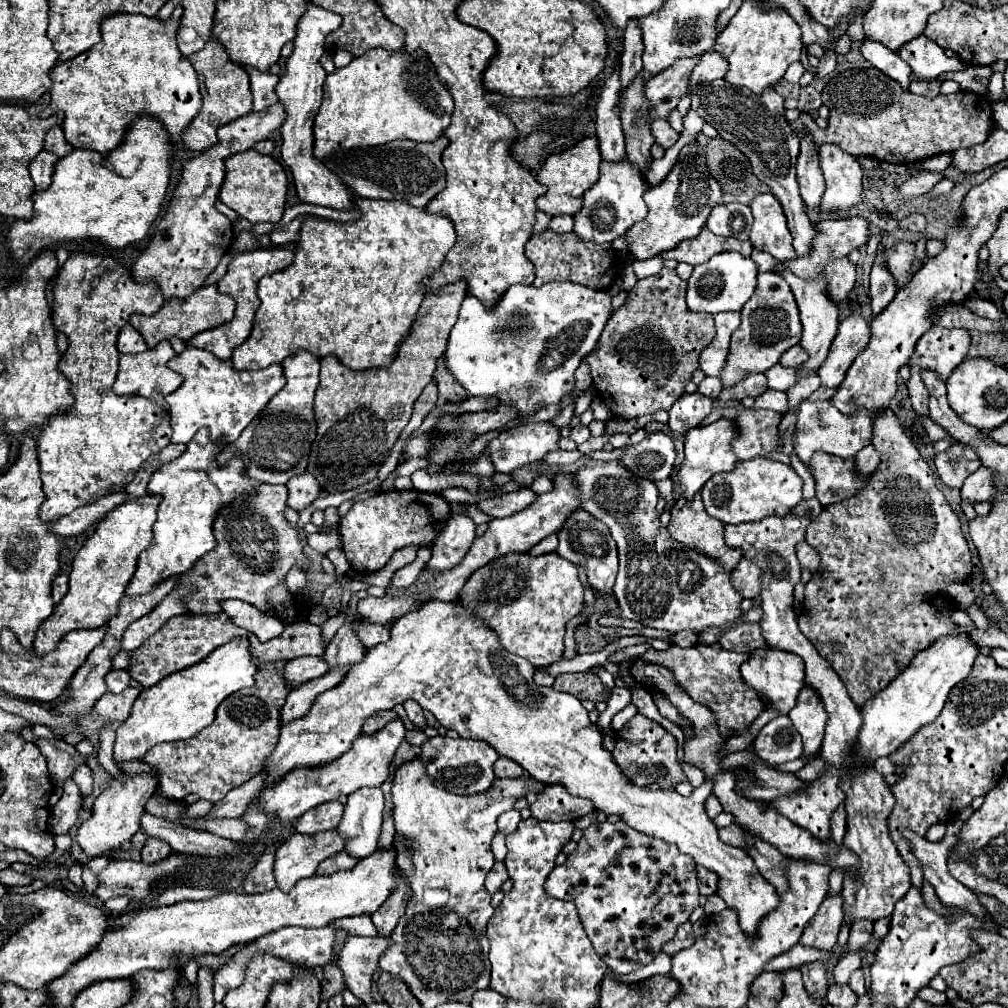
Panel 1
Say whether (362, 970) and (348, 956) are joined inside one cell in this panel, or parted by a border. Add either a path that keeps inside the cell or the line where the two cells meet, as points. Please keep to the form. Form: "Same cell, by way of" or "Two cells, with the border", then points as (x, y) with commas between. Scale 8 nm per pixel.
Same cell, by way of (356, 963)

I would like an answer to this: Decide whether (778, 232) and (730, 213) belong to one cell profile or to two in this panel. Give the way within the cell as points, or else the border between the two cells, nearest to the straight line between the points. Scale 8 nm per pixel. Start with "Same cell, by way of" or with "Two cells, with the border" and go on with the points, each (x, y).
Two cells, with the border (749, 205), (749, 208), (751, 209), (754, 218), (753, 225), (751, 226), (750, 231), (750, 241)

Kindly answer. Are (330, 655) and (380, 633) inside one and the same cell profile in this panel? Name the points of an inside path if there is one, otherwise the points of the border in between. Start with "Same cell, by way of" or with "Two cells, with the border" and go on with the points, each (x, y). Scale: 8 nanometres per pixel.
Two cells, with the border (350, 623), (353, 625), (353, 628), (356, 630), (359, 640), (361, 640), (361, 642), (365, 645), (365, 648), (367, 650)

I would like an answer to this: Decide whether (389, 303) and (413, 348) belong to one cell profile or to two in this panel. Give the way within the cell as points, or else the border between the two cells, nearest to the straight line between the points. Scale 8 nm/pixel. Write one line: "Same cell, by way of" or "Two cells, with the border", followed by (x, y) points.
Two cells, with the border (327, 356), (335, 355), (345, 366), (352, 369), (368, 370), (388, 366), (388, 363), (393, 362), (396, 358), (399, 346), (409, 337), (426, 293)

